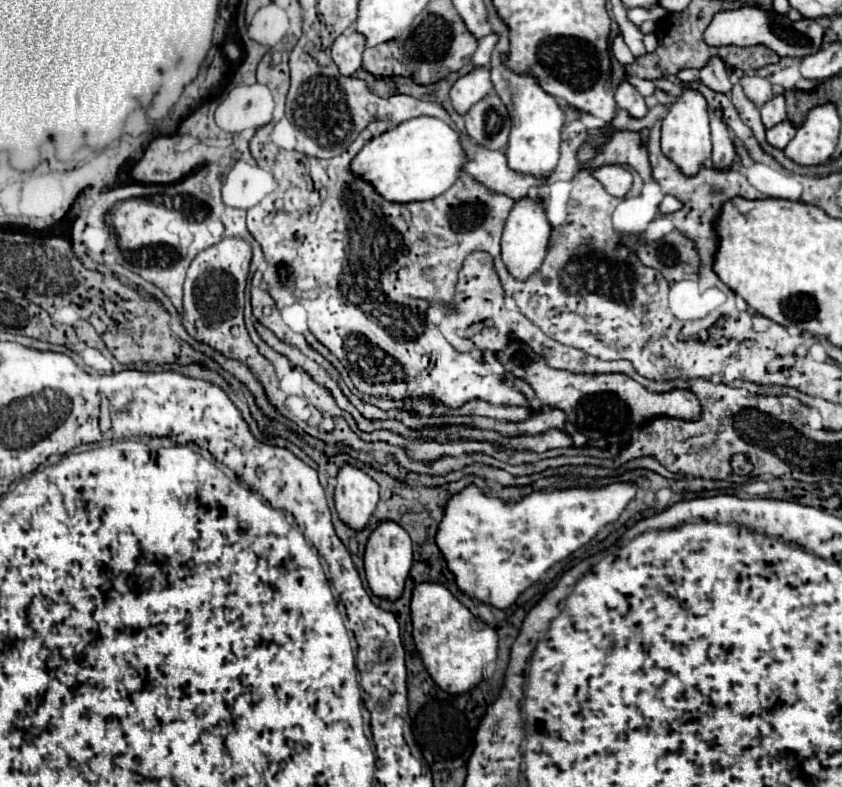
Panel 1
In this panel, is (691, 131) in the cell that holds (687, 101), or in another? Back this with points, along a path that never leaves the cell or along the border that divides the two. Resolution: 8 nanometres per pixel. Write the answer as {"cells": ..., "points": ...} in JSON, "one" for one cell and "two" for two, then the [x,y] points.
{"cells":"one","points":[[697,115]]}

